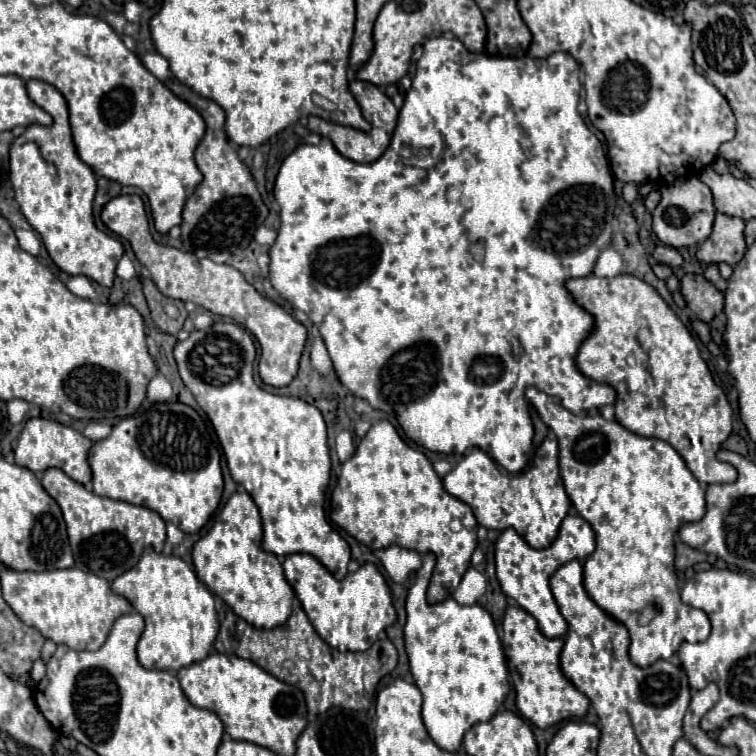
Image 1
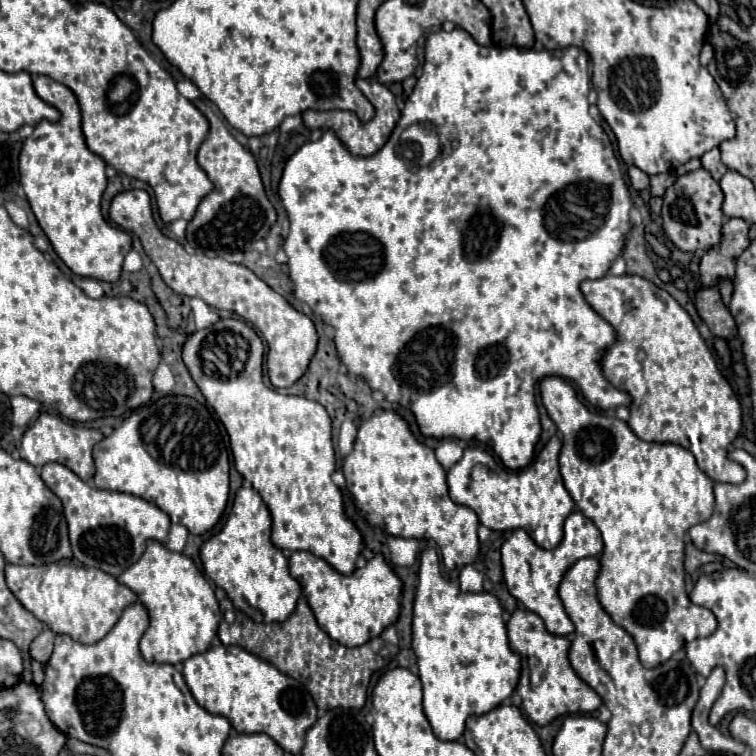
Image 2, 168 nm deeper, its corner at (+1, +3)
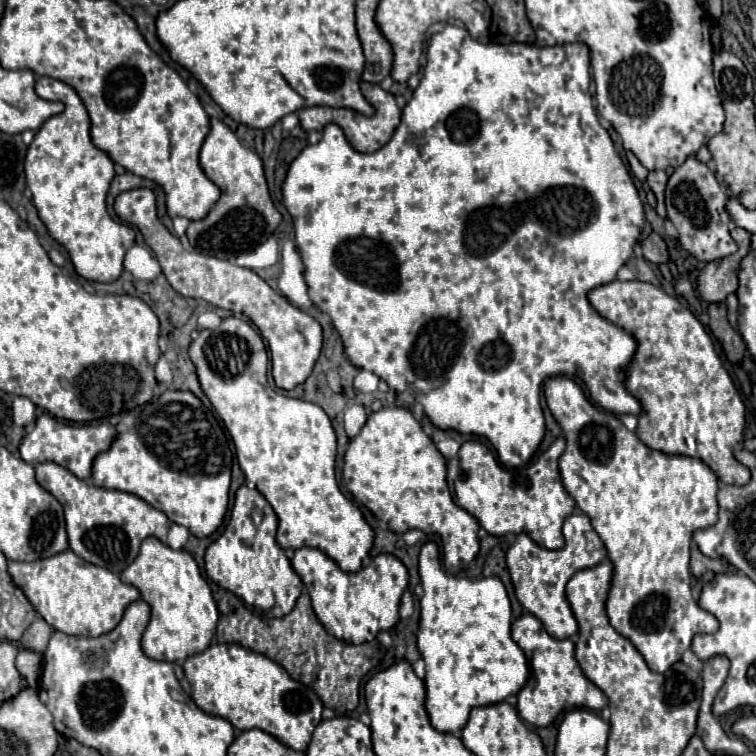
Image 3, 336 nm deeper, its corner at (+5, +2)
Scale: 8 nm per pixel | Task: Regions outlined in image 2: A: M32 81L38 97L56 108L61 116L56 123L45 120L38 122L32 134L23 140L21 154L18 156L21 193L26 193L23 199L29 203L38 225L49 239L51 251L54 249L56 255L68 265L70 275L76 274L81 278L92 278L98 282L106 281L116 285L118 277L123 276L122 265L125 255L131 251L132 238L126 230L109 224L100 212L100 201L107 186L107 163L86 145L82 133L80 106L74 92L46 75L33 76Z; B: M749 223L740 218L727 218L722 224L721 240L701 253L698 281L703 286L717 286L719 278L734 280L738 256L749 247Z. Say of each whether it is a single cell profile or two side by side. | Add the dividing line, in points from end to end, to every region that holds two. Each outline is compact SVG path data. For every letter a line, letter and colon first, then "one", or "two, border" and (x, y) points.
A: one
B: one

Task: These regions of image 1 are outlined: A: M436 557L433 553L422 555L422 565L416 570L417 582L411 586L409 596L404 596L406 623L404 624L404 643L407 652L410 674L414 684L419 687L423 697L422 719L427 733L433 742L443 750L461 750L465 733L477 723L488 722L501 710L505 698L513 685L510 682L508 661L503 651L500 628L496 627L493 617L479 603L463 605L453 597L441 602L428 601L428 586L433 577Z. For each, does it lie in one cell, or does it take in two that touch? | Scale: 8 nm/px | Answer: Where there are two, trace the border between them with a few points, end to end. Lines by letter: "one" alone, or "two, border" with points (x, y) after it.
A: one

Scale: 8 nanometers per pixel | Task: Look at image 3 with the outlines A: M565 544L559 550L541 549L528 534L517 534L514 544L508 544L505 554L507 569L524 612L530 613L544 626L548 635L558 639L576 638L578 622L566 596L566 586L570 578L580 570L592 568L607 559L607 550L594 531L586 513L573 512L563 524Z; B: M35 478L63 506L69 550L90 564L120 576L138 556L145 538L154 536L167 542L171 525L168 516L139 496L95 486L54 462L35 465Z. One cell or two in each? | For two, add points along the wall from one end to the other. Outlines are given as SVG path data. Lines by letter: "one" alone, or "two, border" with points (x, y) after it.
A: one
B: one

